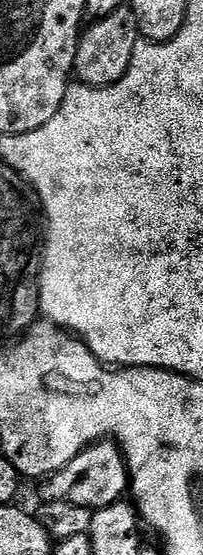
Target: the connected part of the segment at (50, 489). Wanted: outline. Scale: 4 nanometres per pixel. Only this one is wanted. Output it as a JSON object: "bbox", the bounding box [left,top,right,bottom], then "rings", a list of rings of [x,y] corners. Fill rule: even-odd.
{"bbox":[40,440,130,512],"rings":[[[111,440],[88,446],[77,458],[70,460],[70,464],[55,471],[49,478],[52,479],[40,490],[44,502],[82,504],[94,512],[121,501],[130,490],[128,463],[124,461],[124,451]]]}

